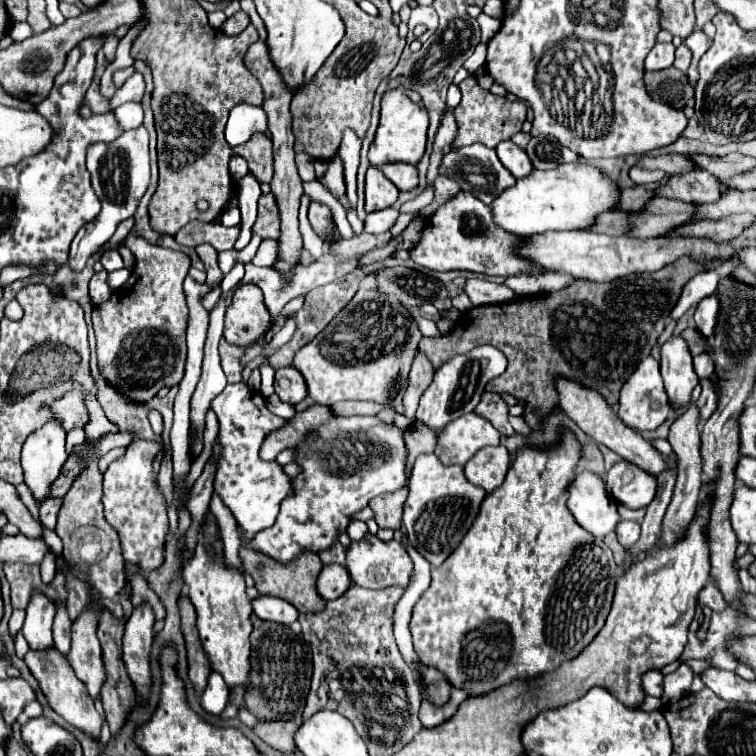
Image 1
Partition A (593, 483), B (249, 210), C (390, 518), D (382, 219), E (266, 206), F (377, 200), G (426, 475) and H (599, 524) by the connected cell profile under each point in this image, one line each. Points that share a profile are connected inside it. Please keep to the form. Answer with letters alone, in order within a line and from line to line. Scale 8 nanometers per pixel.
A H
B
C
D
E
F
G

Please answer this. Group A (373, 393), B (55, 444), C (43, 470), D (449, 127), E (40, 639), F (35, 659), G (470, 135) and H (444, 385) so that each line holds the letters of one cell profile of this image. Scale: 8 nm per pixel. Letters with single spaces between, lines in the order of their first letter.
A
B C
D
E
F
G
H

